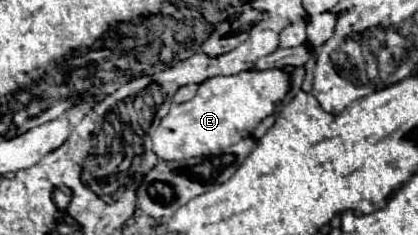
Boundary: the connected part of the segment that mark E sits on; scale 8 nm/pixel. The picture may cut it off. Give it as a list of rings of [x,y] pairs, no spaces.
[[[281,69],[243,71],[237,75],[217,75],[199,85],[195,97],[181,105],[171,105],[169,113],[153,131],[153,153],[161,161],[181,161],[205,157],[247,137],[259,121],[273,115],[277,101],[289,91],[289,75]]]

